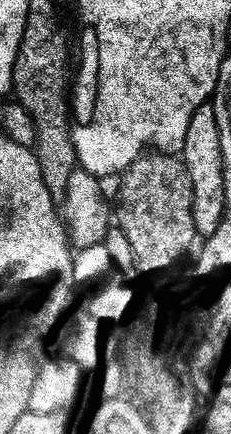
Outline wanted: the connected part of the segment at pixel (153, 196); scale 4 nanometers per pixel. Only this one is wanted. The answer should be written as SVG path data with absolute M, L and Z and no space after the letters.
M147 151L123 170L118 181L115 201L113 197L113 221L125 231L125 239L129 239L135 273L159 275L170 270L171 263L197 237L191 218L191 184L182 160L169 153Z

